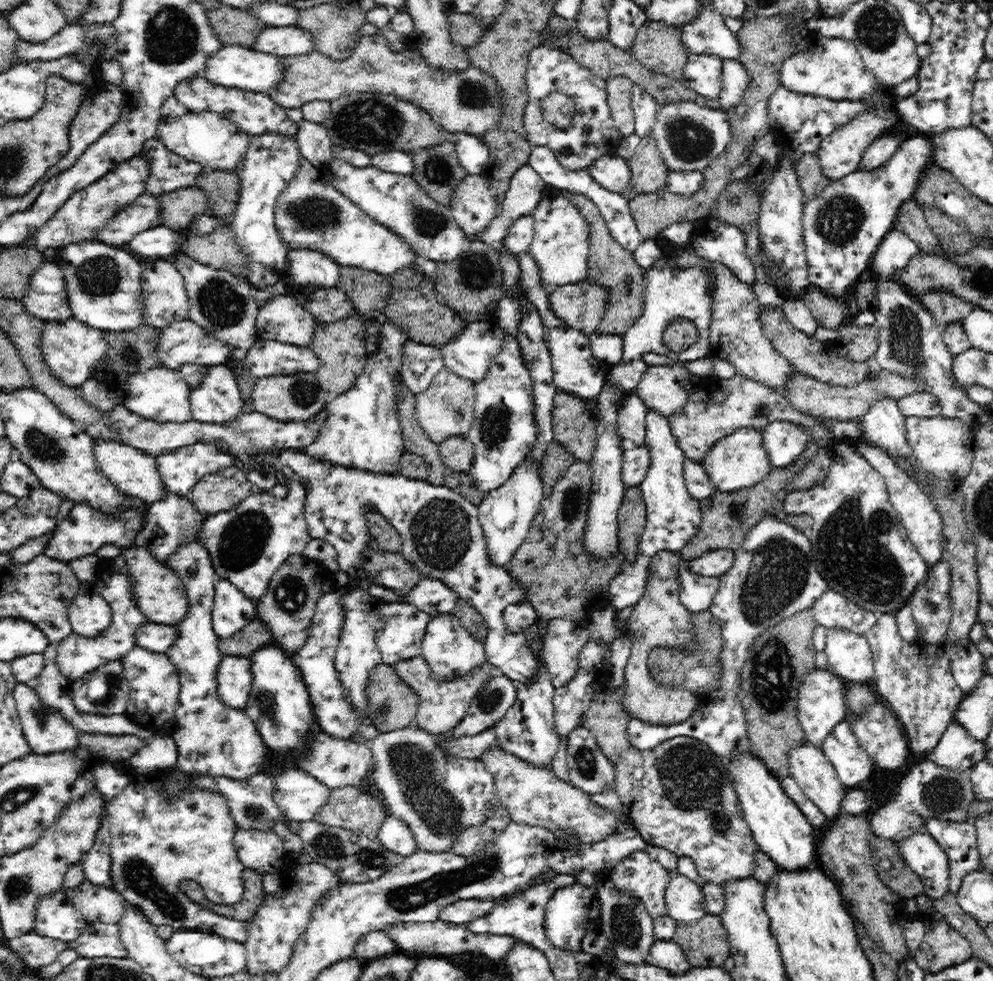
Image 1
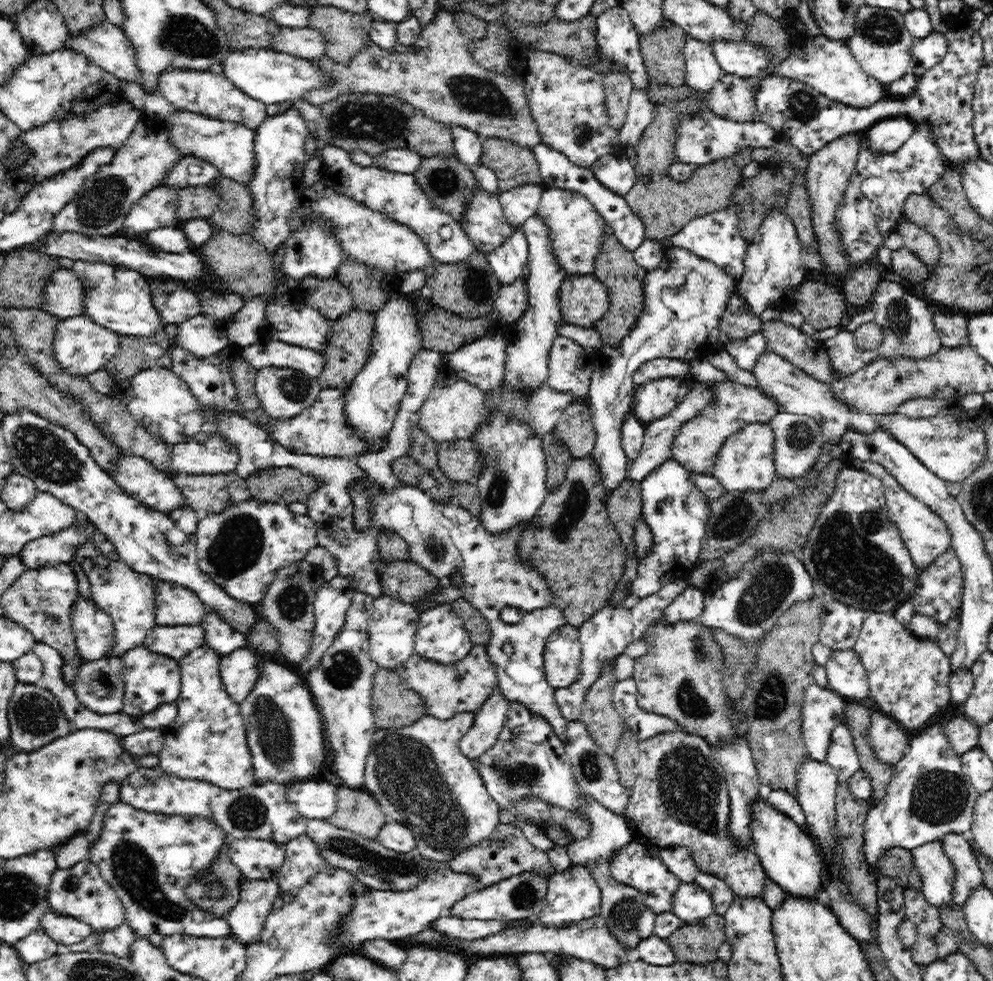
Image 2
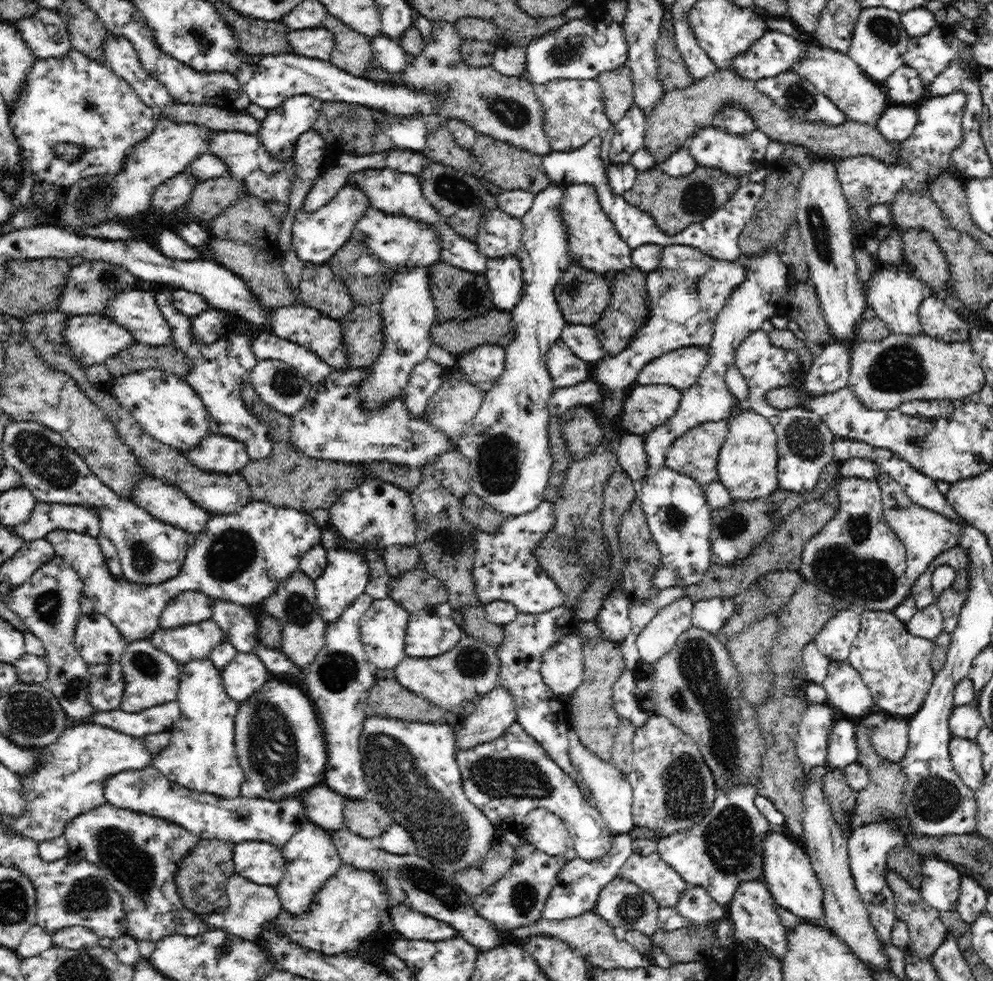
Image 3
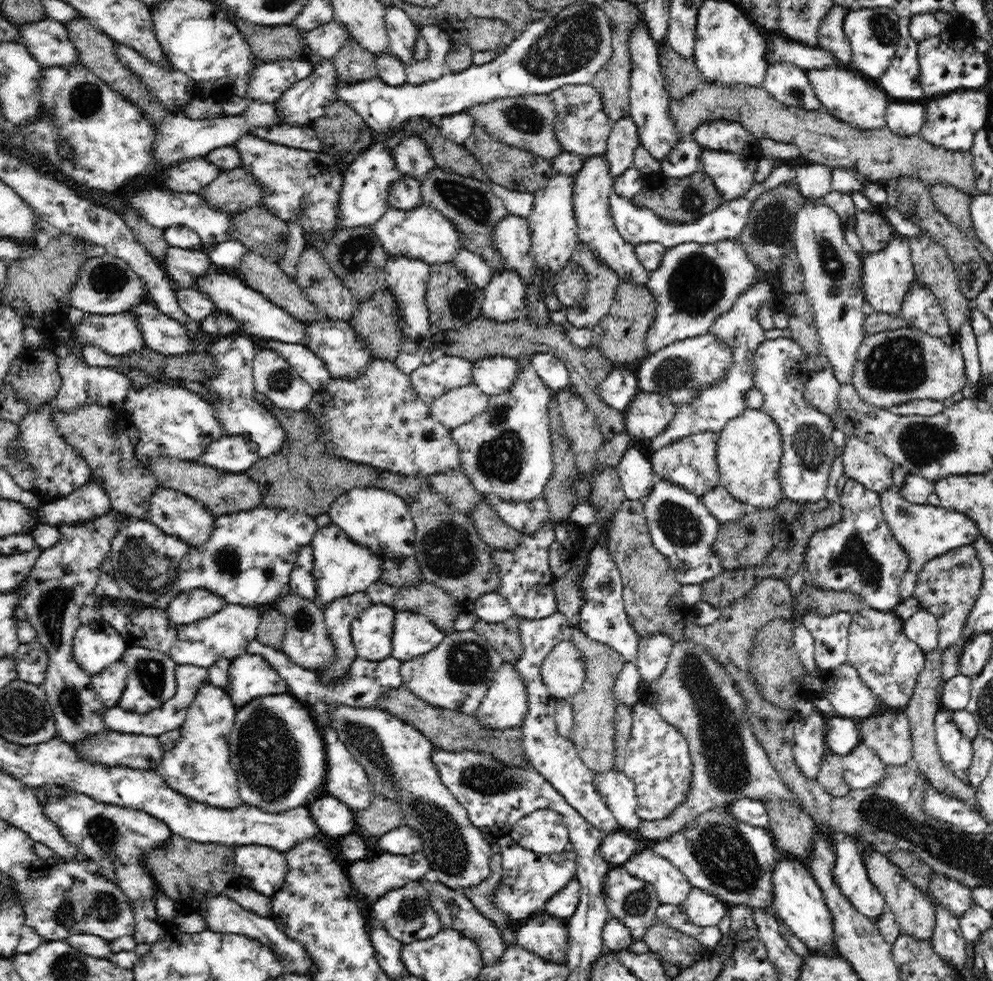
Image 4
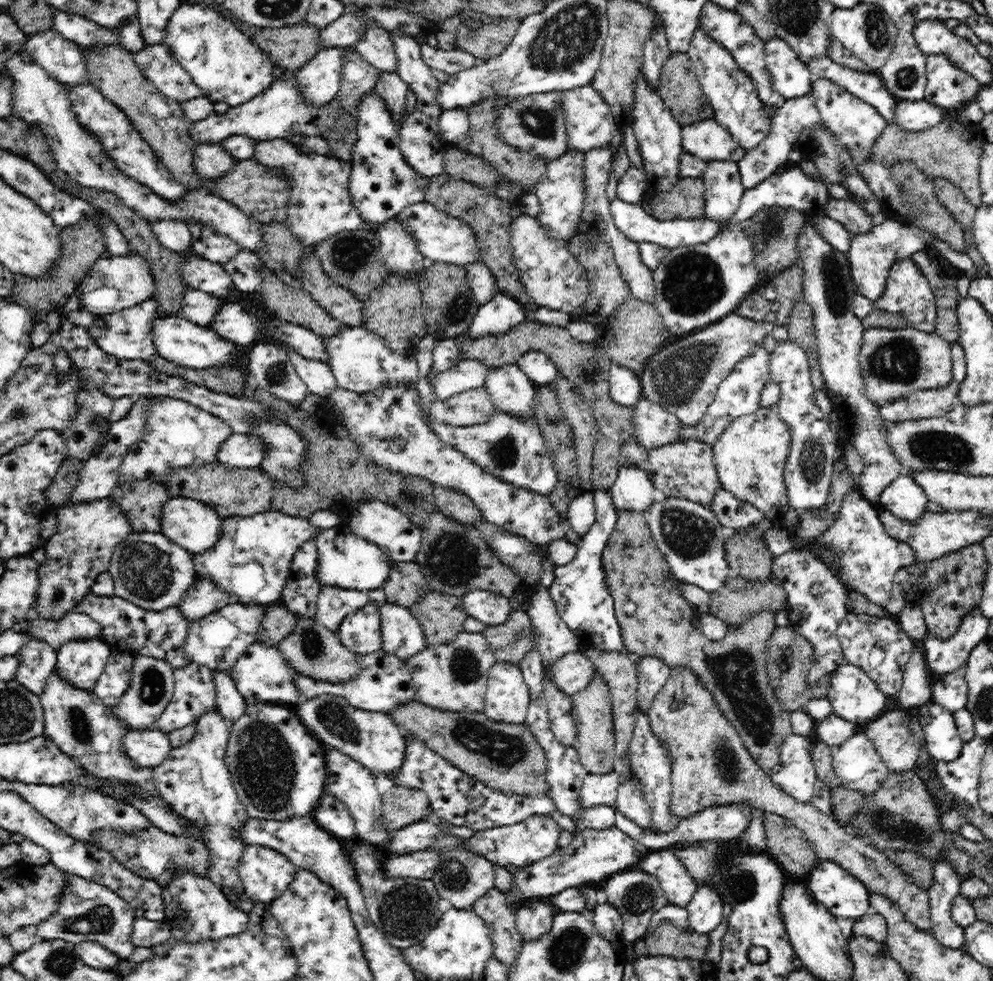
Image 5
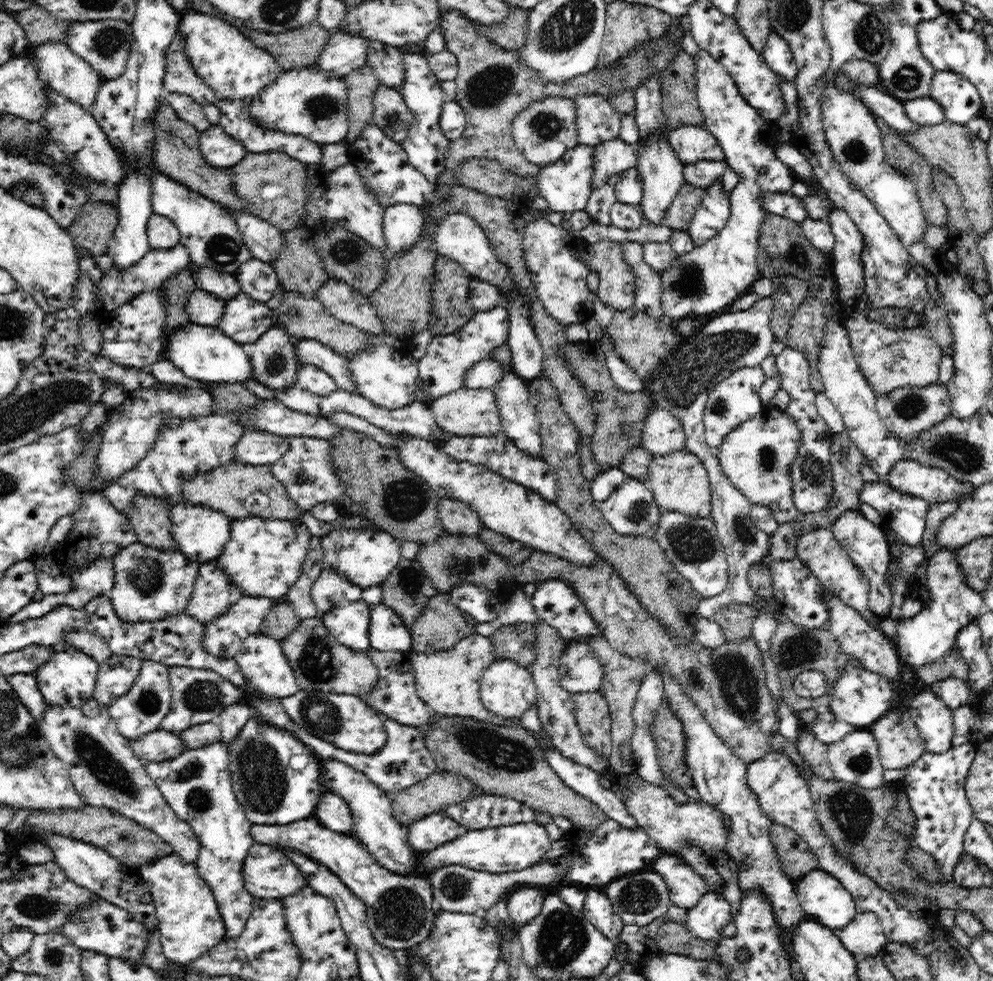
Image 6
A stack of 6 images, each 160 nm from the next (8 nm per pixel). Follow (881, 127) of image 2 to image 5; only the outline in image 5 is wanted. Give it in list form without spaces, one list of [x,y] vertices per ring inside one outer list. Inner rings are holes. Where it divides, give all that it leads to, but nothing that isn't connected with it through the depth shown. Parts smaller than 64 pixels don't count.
[[[898,100],[894,108],[894,123],[909,131],[921,131],[945,119],[945,111],[939,106],[926,101]]]

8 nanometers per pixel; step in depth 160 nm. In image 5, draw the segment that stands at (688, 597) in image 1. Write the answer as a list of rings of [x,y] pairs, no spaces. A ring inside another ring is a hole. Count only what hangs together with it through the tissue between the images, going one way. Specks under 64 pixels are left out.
[[[642,656],[637,659],[637,708],[648,713],[652,700],[670,676],[670,667],[657,656]]]

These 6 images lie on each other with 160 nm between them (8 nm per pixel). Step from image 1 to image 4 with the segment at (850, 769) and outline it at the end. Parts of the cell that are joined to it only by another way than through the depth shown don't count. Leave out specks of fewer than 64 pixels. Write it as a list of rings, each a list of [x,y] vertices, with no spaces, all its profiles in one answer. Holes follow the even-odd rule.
[[[844,717],[827,718],[825,741],[829,752],[844,756],[861,740],[861,734],[853,719]]]

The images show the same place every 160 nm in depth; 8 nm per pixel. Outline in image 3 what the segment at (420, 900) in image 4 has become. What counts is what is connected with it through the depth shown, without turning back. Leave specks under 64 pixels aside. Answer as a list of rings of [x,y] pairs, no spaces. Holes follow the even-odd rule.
[[[406,904],[389,906],[395,937],[408,940],[441,941],[460,937],[450,925],[409,908]]]

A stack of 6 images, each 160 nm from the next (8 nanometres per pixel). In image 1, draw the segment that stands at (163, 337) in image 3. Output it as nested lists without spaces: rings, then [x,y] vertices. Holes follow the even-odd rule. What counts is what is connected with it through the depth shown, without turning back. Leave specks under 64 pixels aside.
[[[94,240],[80,241],[56,248],[61,250],[59,257],[52,259],[66,279],[68,307],[72,318],[101,331],[126,331],[146,324],[144,315],[144,293],[142,293],[142,263],[130,252],[114,248]]]

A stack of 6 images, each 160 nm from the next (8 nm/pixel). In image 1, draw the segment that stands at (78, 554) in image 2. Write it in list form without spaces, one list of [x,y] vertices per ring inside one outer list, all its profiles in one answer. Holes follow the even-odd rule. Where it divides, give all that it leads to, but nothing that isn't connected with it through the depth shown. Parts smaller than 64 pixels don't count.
[[[110,568],[108,580],[102,580],[100,586],[97,585],[96,587],[102,598],[110,605],[112,613],[110,626],[104,632],[97,634],[96,639],[78,636],[73,632],[62,643],[57,644],[56,663],[58,663],[58,669],[62,675],[74,681],[99,666],[122,660],[123,656],[126,656],[132,648],[137,646],[136,630],[149,623],[146,616],[142,614],[142,609],[134,601],[134,593],[132,593],[134,583],[132,583],[130,575]]]

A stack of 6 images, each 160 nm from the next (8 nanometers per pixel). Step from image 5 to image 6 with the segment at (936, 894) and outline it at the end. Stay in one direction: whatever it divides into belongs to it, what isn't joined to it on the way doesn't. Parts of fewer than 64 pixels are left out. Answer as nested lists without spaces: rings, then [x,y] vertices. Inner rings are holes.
[[[969,741],[950,747],[941,753],[925,752],[906,768],[904,783],[914,823],[912,845],[929,853],[940,868],[940,882],[954,882],[954,868],[964,854],[963,842],[973,818],[972,807],[966,798],[965,782],[974,760],[976,744]]]

